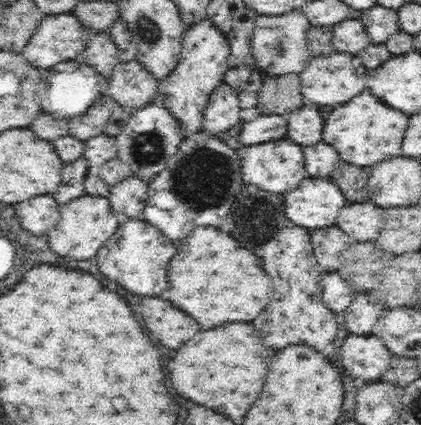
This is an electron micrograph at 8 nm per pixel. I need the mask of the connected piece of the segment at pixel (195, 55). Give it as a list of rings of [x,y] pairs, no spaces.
[[[207,19],[186,30],[178,65],[168,76],[159,80],[157,87],[159,103],[174,116],[182,139],[205,129],[204,116],[211,93],[230,69],[227,62],[229,54],[230,47],[224,36]]]

